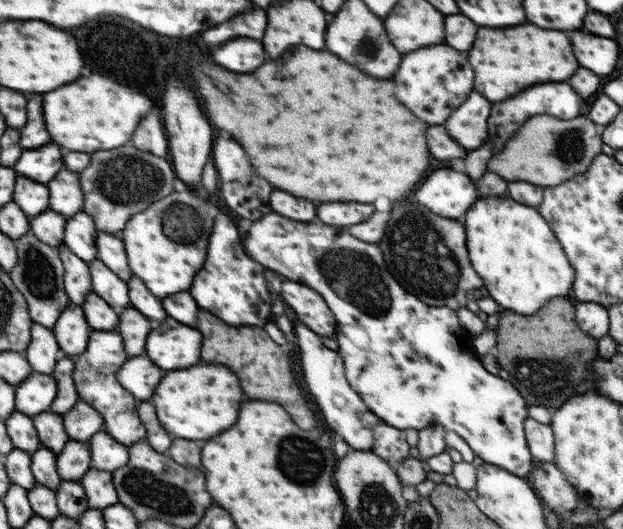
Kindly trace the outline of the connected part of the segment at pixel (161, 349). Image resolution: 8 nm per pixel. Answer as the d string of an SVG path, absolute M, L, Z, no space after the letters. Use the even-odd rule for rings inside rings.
M166 317L160 327L150 333L150 353L146 353L162 369L186 369L200 361L202 333Z

